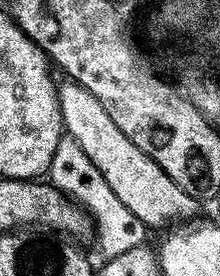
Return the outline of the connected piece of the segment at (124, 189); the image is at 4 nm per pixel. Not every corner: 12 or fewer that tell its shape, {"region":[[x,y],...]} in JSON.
{"region":[[59,85],[63,131],[152,230],[198,201],[142,154],[102,102]]}

